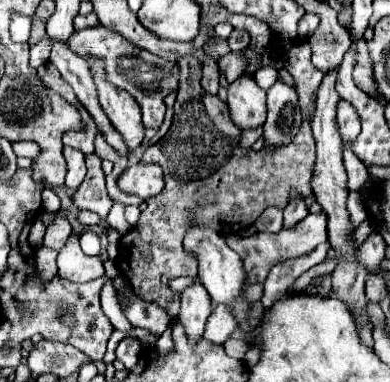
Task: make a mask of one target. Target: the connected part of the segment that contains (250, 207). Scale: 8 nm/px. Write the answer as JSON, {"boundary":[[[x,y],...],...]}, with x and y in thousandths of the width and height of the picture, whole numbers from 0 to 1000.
{"boundary":[[[772,110],[767,120],[746,126],[726,147],[731,178],[751,194],[762,215],[762,241],[767,241],[767,267],[777,283],[777,330],[762,351],[762,361],[741,382],[715,382],[700,393],[664,393],[649,398],[623,393],[608,382],[613,372],[613,340],[597,330],[587,309],[582,272],[567,267],[556,251],[531,246],[515,220],[510,220],[510,162],[495,147],[469,147],[454,173],[459,173],[459,236],[454,236],[454,262],[449,262],[449,304],[433,346],[423,361],[413,361],[403,377],[382,382],[367,403],[362,424],[403,424],[418,435],[423,450],[423,492],[413,508],[377,518],[377,545],[362,555],[356,581],[346,597],[336,597],[310,628],[305,628],[305,670],[300,670],[300,696],[305,712],[331,733],[336,754],[346,759],[351,775],[367,785],[387,785],[408,796],[413,806],[433,812],[444,832],[459,817],[459,764],[444,764],[433,754],[433,733],[464,723],[464,654],[469,654],[469,623],[474,623],[474,597],[479,586],[495,581],[495,592],[541,592],[551,607],[567,618],[587,618],[603,607],[623,607],[628,597],[649,592],[649,581],[669,565],[669,555],[690,539],[705,545],[731,545],[741,534],[746,503],[762,503],[772,518],[787,518],[803,508],[797,490],[797,450],[808,421],[808,366],[797,351],[797,312],[808,293],[808,272],[797,267],[797,251],[813,241],[813,225],[823,220],[828,188],[803,178],[797,168],[797,120],[792,110]]]}

